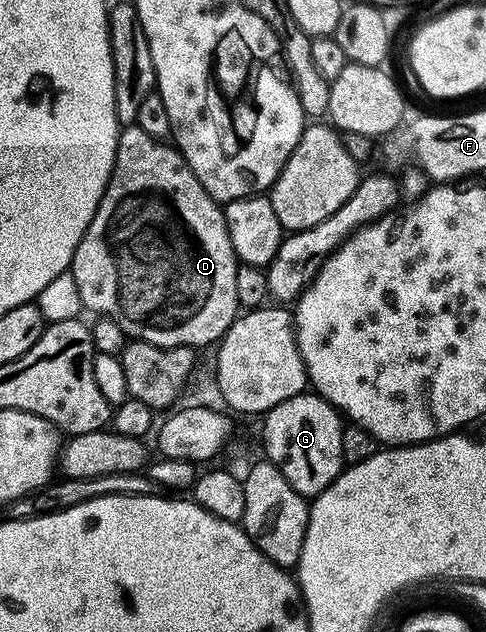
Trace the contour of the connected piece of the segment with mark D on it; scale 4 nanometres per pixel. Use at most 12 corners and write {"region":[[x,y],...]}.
{"region":[[122,127],[82,309],[164,348],[239,315],[222,205]]}

